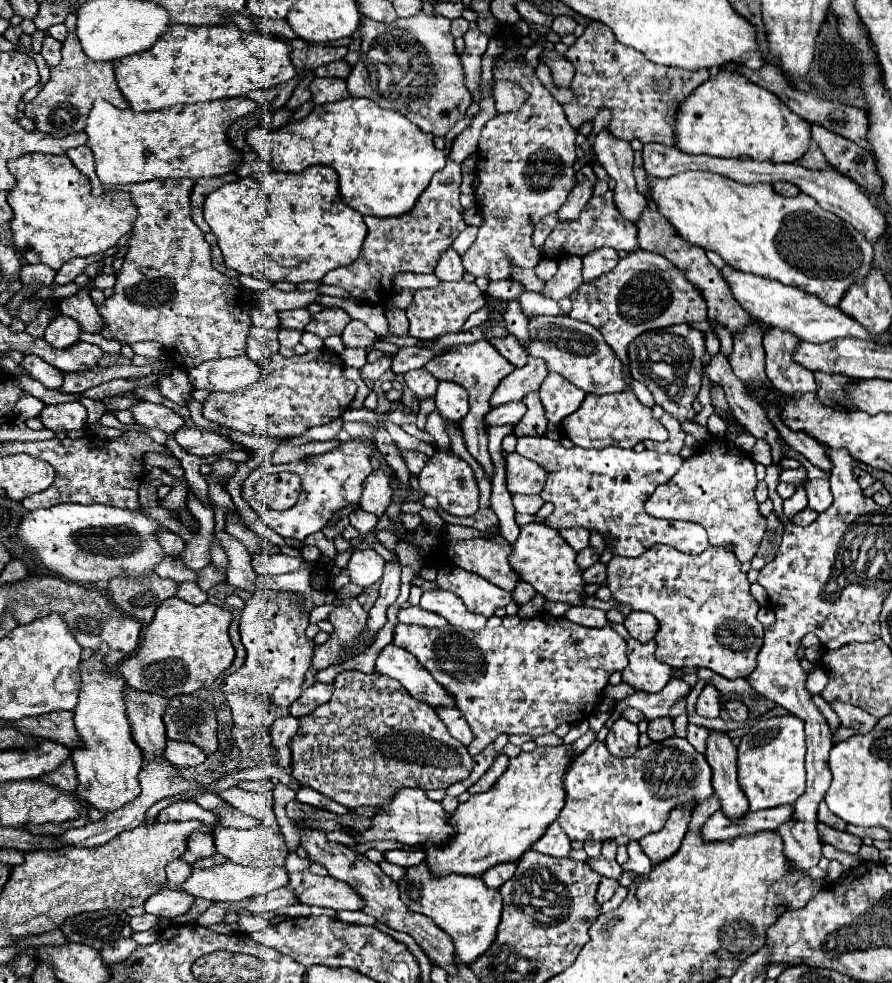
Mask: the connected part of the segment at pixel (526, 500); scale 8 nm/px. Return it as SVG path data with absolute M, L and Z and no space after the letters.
M512 495L516 513L532 513L536 515L538 509L544 505L544 499L540 495Z

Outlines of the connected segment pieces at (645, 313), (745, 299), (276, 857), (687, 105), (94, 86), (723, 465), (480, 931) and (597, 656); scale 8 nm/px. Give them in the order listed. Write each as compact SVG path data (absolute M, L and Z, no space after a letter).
M642 249L632 251L628 257L620 259L610 273L600 275L594 281L582 283L570 295L570 299L574 301L570 317L586 321L602 333L604 341L626 363L624 373L628 379L632 377L628 373L626 347L632 337L664 325L706 321L708 311L704 301L700 299L700 293L696 293L696 287L688 285L688 281L684 281L684 275L668 259Z
M724 265L720 269L720 275L728 283L732 297L740 303L740 307L750 317L762 321L764 325L778 325L780 329L788 329L790 333L796 333L800 339L812 341L812 343L824 343L824 341L846 337L846 335L870 339L868 331L862 325L858 325L856 321L852 321L850 317L844 317L844 313L840 313L838 307L824 305L822 301L808 297L808 293L800 293L798 289L786 287L780 281L752 275L752 273L744 273L744 271L736 271L728 265Z
M258 825L252 829L214 829L216 851L232 863L248 867L284 867L288 849L280 833Z
M720 69L680 105L680 113L676 115L676 141L678 149L694 155L794 163L808 151L810 123L796 117L774 93L754 85L738 71Z
M68 15L66 19L66 29L68 29L68 37L62 43L62 63L50 69L50 81L42 87L42 91L36 95L34 101L30 101L24 109L24 115L28 119L34 121L38 131L50 133L52 137L64 137L76 131L84 129L84 119L92 109L92 101L96 97L106 99L108 103L112 103L118 109L128 109L128 101L124 99L124 95L120 93L120 89L116 87L116 79L114 79L114 65L112 61L92 61L90 57L84 55L80 41L74 33L76 29L76 15Z
M710 439L702 443L700 449L692 457L684 459L684 465L672 477L672 481L660 485L660 489L652 493L652 497L646 501L646 511L652 517L682 519L682 521L692 521L692 523L702 525L708 533L710 545L726 547L736 555L740 563L746 563L746 561L752 561L752 557L756 555L758 545L766 531L766 519L758 513L758 503L754 499L756 483L758 481L754 473L754 463L744 451L740 451L730 439Z
M420 863L416 867L408 867L406 875L396 883L400 899L408 905L408 909L430 917L442 931L446 931L452 937L460 961L466 965L476 961L476 957L480 957L480 953L484 953L484 949L488 949L488 945L492 945L496 939L496 929L502 913L502 897L498 889L486 887L480 877L460 873L434 877L430 867Z
M546 611L532 619L522 619L514 629L428 629L420 625L398 623L394 629L396 647L412 653L420 665L424 665L434 679L448 689L458 703L458 709L466 717L474 741L468 747L472 757L480 753L488 743L492 743L502 733L540 737L552 733L560 723L578 723L590 717L596 709L596 701L602 695L608 679L614 671L624 671L628 667L626 641L612 627L582 627L564 617L554 617Z

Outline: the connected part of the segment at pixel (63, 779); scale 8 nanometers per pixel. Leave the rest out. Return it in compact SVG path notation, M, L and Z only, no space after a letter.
M68 759L64 765L60 765L56 771L52 773L46 773L40 777L40 781L52 785L52 787L58 787L60 791L66 791L66 793L74 793L76 787L78 787L78 781L76 781L76 769L72 765L72 759Z

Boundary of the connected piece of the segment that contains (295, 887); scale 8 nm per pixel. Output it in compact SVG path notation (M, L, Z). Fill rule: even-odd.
M310 871L292 873L292 891L304 905L320 905L334 911L362 911L364 907L358 891L330 875L318 877Z

